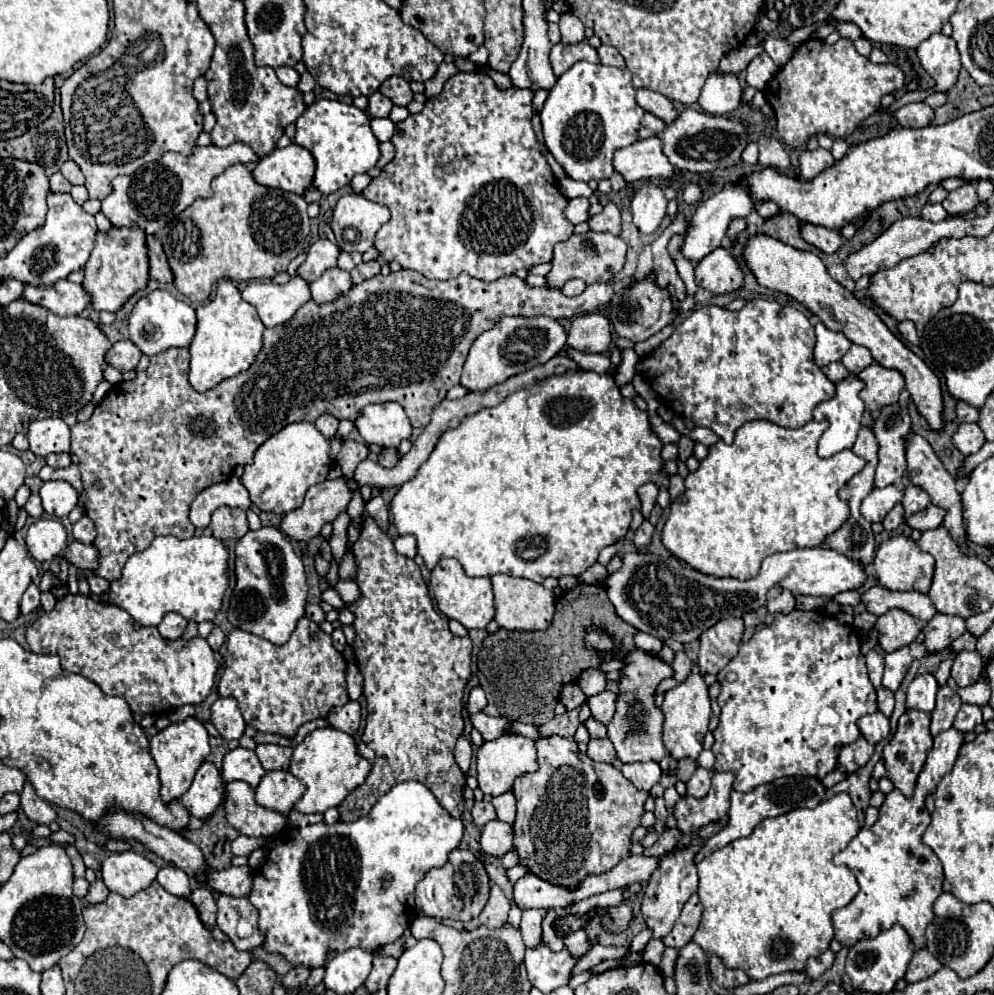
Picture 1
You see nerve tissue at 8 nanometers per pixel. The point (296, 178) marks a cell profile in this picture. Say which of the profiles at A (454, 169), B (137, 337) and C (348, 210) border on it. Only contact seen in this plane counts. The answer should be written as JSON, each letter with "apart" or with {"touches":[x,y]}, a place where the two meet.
{"A":"apart","B":"apart","C":"apart"}

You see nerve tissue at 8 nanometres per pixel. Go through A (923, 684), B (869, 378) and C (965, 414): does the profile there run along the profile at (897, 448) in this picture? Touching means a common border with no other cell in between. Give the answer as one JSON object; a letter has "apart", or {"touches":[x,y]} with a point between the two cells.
{"A":"apart","B":{"touches":[885,405]},"C":"apart"}

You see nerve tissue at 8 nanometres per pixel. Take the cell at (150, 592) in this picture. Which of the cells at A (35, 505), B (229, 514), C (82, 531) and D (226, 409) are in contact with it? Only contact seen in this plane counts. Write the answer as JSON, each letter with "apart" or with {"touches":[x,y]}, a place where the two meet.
{"A":"apart","B":{"touches":[216,537]},"C":"apart","D":{"touches":[147,546]}}

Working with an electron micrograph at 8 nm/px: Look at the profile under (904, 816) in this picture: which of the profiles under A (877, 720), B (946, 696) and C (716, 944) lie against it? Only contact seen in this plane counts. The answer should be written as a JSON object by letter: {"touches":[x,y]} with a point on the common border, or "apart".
{"A":"apart","B":{"touches":[943,731]},"C":{"touches":[853,875]}}

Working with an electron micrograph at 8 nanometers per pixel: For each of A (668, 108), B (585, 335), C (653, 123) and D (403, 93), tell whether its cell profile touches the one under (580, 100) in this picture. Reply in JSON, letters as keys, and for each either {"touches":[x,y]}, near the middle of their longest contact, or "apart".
{"A":{"touches":[637,101]},"B":"apart","C":{"touches":[640,124]},"D":"apart"}

